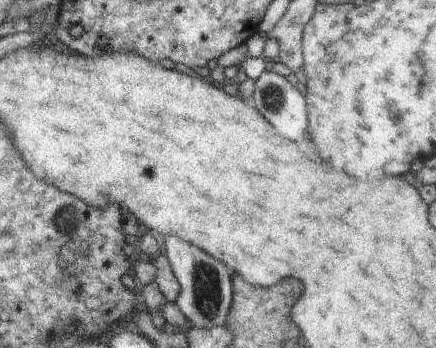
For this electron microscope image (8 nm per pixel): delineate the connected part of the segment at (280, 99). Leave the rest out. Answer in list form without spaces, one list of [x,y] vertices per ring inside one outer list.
[[[265,69],[262,75],[254,80],[250,103],[259,111],[259,114],[267,118],[267,122],[271,122],[271,126],[277,130],[279,136],[289,138],[289,140],[299,140],[307,136],[306,100],[296,86],[287,81],[286,77]]]

